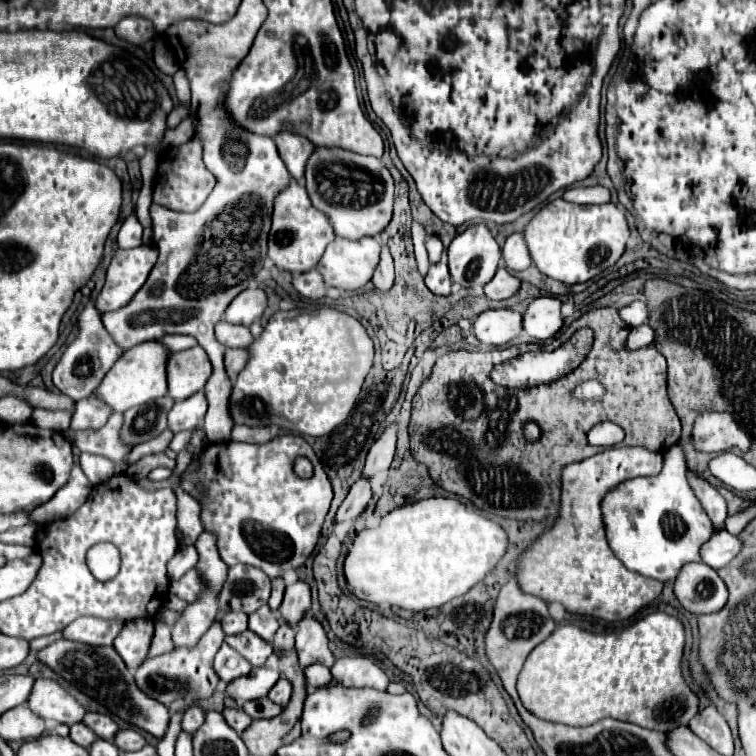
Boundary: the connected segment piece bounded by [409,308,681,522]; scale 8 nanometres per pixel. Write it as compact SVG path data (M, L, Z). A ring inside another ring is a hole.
M597 308L583 314L569 328L587 326L595 332L595 342L587 358L567 376L535 388L525 390L509 390L497 386L489 374L497 362L503 358L511 358L515 354L515 346L491 352L449 352L437 360L429 380L417 390L413 398L413 414L409 424L411 436L411 454L417 462L429 466L431 478L453 494L459 494L471 500L477 508L499 514L515 520L555 520L559 518L559 500L561 500L561 470L571 462L585 460L603 448L587 444L587 432L597 422L609 420L619 424L625 430L625 438L621 446L643 446L651 452L665 452L669 446L677 444L681 436L681 424L675 414L675 408L667 394L667 362L665 356L655 350L655 346L645 346L639 350L627 350L627 324L619 316L617 308ZM605 340L613 340L613 350L605 348ZM595 378L605 388L607 394L601 400L575 400L571 398L571 390L581 384L581 380ZM527 422L535 422L541 428L541 438L537 442L529 442L523 436L523 428Z

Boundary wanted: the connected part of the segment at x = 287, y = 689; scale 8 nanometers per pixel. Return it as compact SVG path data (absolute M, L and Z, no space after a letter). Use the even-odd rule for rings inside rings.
M281 674L281 678L279 678L279 682L271 688L271 692L269 692L269 698L275 702L275 704L281 704L281 706L285 706L287 702L289 702L289 698L291 698L291 694L293 694L293 686L289 684L289 680Z

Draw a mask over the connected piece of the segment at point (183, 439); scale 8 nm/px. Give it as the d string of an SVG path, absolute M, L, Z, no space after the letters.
M187 430L187 432L179 432L179 434L175 434L175 438L171 440L171 450L173 452L181 452L187 444L189 444L189 440L191 440L191 436L193 436L193 430Z

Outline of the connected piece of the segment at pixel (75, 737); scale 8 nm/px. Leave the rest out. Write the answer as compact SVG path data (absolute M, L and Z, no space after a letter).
M83 722L71 726L71 734L69 734L69 738L71 738L73 742L77 742L79 746L83 746L83 748L89 748L89 746L97 740L97 736L93 734L93 730L89 730Z

